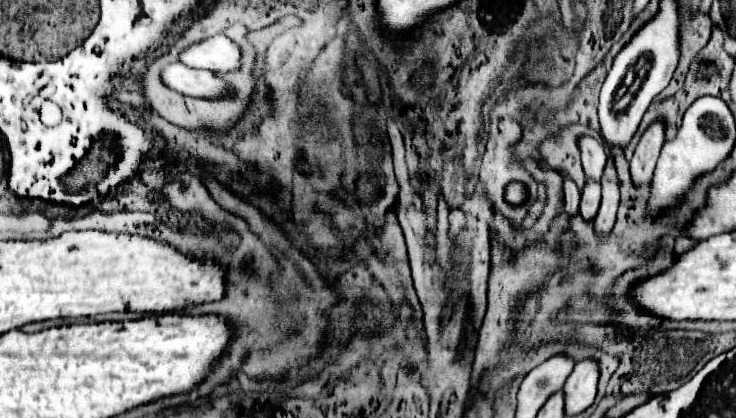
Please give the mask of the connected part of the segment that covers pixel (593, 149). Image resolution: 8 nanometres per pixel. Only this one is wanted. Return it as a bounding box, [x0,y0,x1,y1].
[580,137,608,183]

